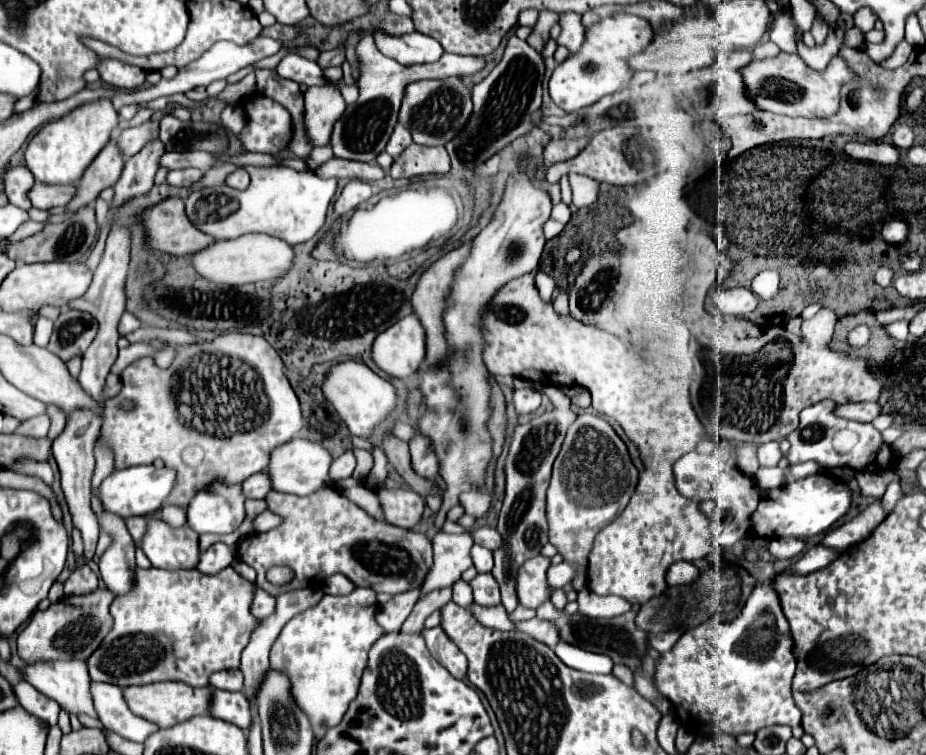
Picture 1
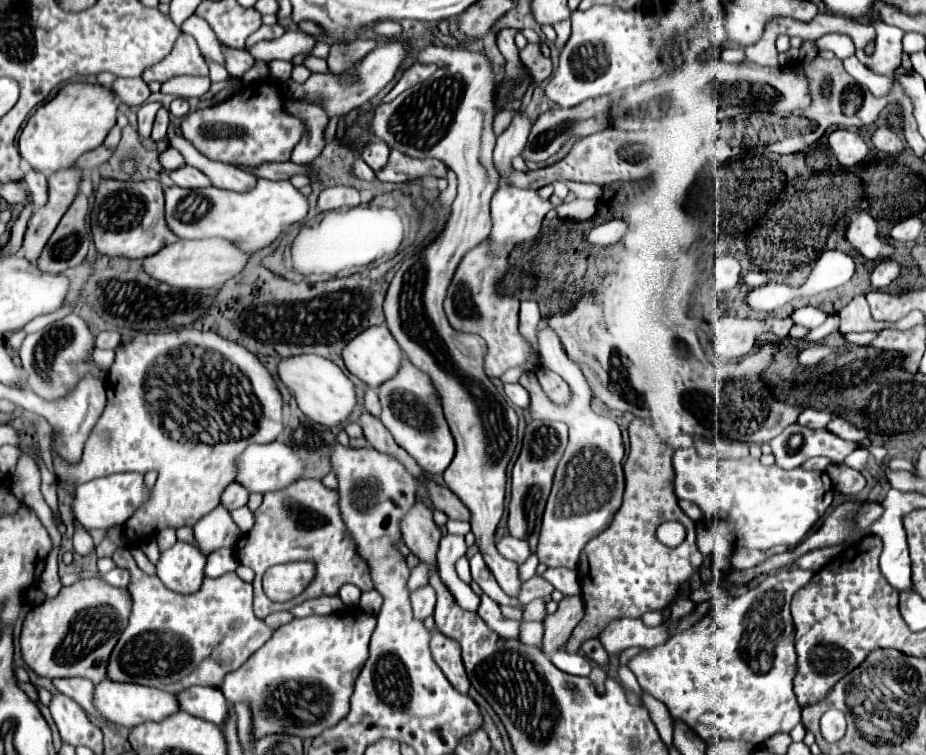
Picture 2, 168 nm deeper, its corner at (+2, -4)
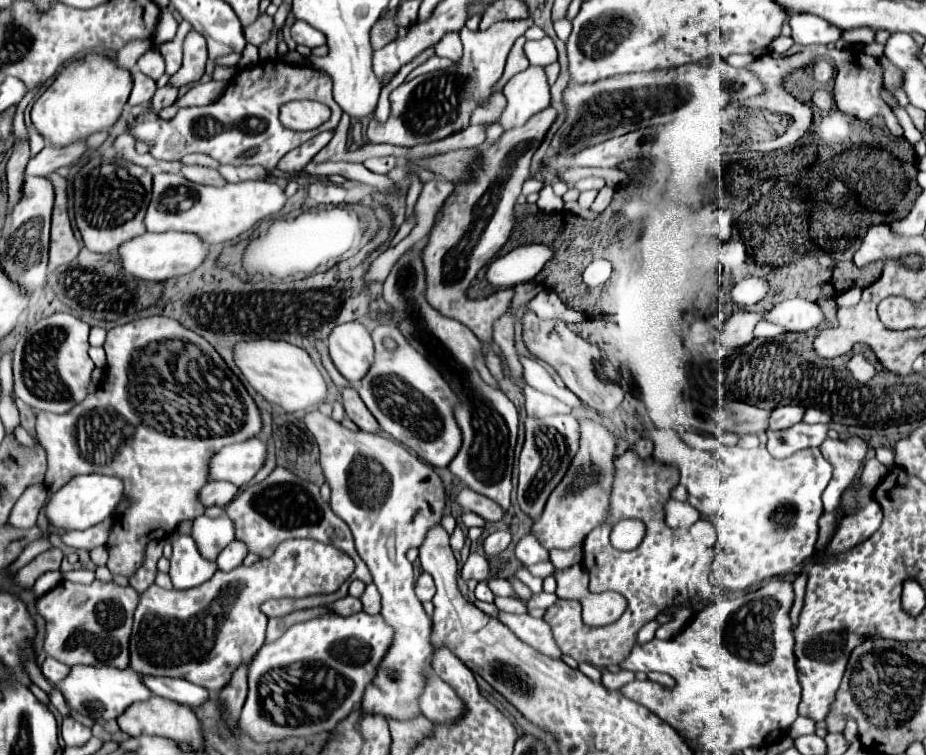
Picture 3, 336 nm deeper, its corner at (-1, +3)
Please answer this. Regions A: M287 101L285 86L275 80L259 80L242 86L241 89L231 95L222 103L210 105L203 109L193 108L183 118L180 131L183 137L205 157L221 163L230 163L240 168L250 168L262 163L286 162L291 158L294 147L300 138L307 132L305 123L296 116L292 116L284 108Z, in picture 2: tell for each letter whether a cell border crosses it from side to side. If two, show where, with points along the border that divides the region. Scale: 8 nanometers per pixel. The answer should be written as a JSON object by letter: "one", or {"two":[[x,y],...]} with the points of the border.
{"A":"one"}

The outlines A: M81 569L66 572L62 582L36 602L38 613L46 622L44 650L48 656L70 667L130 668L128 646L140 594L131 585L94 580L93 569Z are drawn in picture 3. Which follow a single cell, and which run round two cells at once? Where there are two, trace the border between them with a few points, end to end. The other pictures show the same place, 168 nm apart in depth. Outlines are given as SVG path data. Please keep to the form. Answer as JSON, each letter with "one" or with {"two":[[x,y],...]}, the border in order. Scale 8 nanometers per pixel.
{"A":{"two":[[63,579],[86,584],[94,581]]}}

